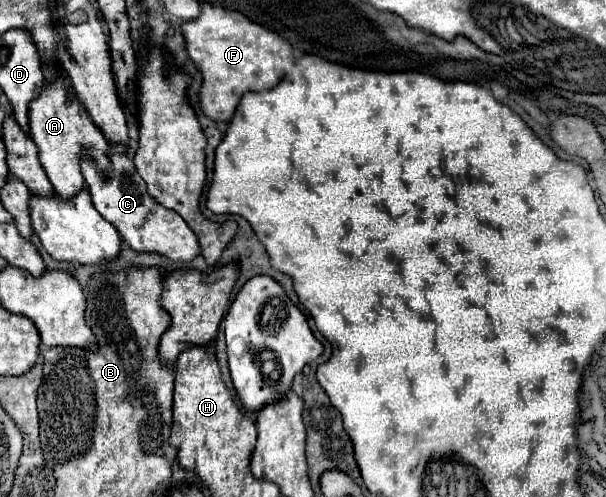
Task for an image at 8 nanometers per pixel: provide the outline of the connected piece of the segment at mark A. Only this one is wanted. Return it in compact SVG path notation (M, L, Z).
M60 82L46 84L44 94L32 102L32 114L30 114L30 130L32 130L32 140L38 146L38 160L48 176L48 180L54 186L54 192L64 198L72 200L80 190L84 190L84 176L80 170L82 156L90 154L92 162L96 162L96 168L102 172L108 172L110 168L110 158L108 150L110 144L104 140L102 132L92 124L84 108L74 102L72 106L66 106L66 90L60 86Z

